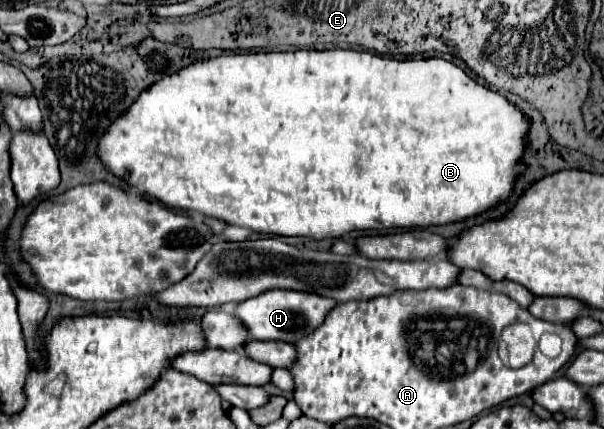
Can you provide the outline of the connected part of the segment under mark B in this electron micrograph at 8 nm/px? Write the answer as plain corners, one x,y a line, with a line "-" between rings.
295,50
295,52
259,52
259,54
227,54
227,56
217,56
217,58
209,58
209,60
197,60
195,66
187,66
185,70
179,70
177,74
165,76
161,78
161,82
157,82
157,86
151,86
149,90
141,92
141,98
137,98
137,102
123,114
123,118
117,118
117,122
111,122
109,130
105,132
105,138
101,138
101,160
105,164
107,170
111,170
117,176
123,176
127,180
127,184
135,186
139,192
167,204
169,208
179,208
179,210
187,210
187,212
201,212
205,216
215,216
219,220
225,220
227,224
235,224
235,226
243,226
243,228
251,228
255,232
261,234
275,234
275,236
305,236
305,238
313,238
313,240
323,240
323,238
341,238
343,234
349,234
353,230
389,230
389,228
429,228
429,226
443,226
443,224
453,224
459,220
467,220
471,216
479,216
491,208
495,208
497,204
505,202
515,186
517,180
517,164
529,144
529,128
531,128
531,120
515,106
511,104
505,96
477,84
471,76
467,76
459,66
455,66
453,62
447,62
443,58
409,58
409,60
395,60
395,58
383,58
379,54
371,54
365,50

